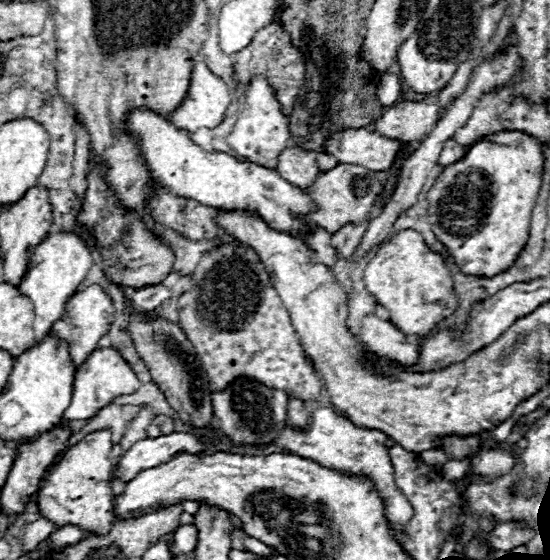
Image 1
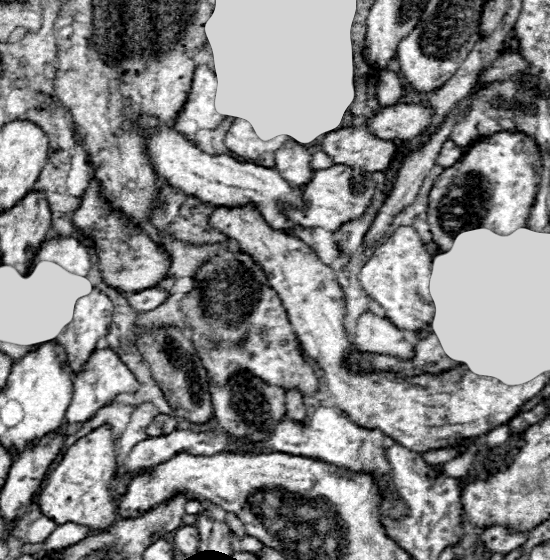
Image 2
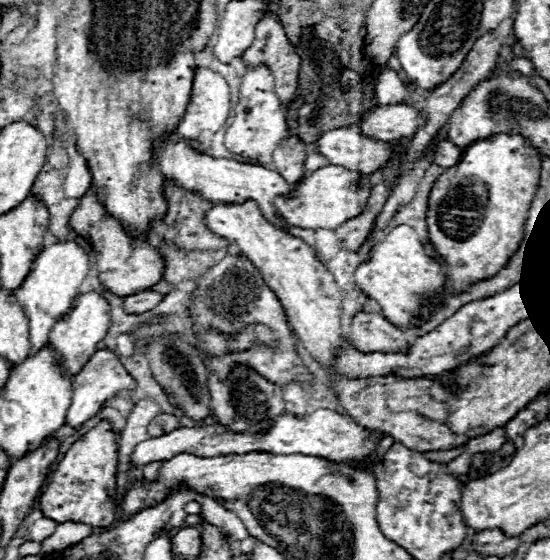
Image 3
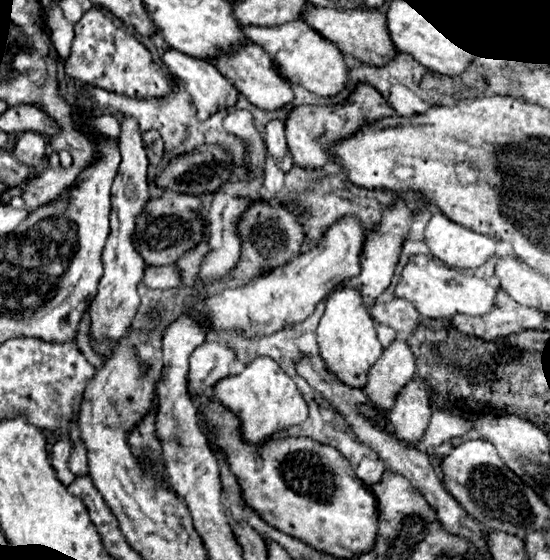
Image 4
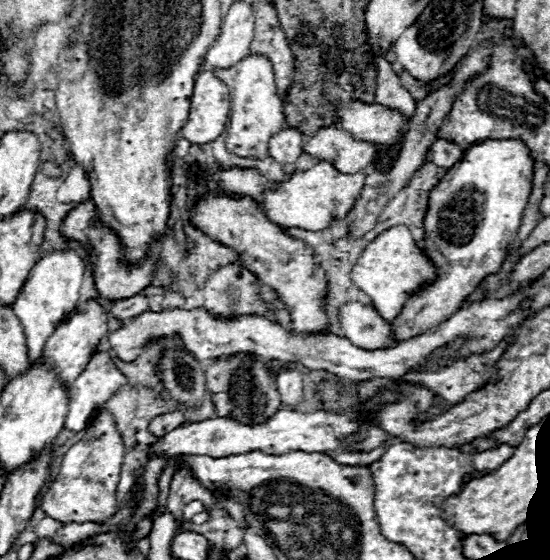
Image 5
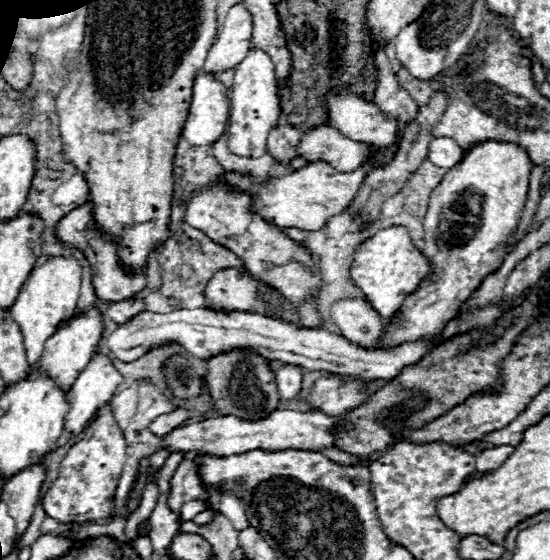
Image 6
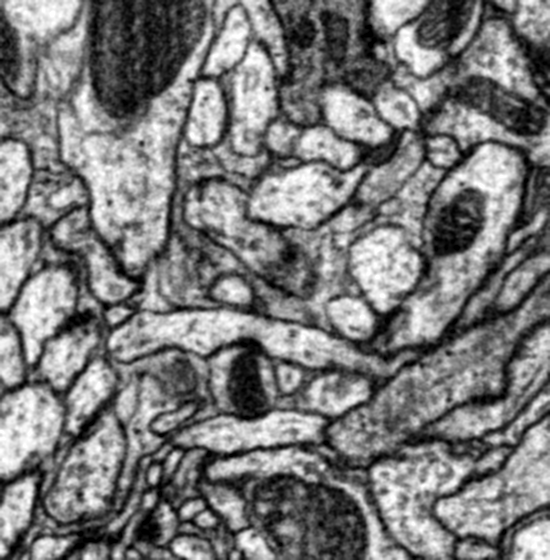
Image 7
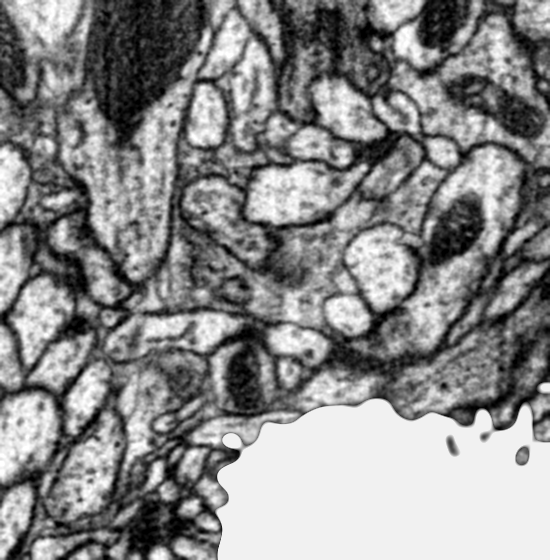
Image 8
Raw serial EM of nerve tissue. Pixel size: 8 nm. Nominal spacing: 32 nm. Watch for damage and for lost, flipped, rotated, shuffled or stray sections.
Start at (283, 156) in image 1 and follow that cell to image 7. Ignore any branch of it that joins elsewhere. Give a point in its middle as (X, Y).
(280, 134)

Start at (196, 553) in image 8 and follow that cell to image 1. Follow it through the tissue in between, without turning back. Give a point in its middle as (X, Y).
(186, 537)

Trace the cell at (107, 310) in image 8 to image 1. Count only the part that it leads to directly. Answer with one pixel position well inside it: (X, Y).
(147, 299)

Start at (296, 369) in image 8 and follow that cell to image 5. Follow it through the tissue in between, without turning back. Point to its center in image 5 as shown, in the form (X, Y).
(290, 383)

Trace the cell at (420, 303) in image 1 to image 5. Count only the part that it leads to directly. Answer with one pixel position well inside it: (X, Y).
(392, 269)

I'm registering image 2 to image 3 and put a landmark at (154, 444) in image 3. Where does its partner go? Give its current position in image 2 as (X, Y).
(154, 444)

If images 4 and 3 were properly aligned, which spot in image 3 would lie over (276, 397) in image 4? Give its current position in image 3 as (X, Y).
(390, 258)

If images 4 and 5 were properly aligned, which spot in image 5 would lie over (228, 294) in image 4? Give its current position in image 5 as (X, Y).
(297, 324)

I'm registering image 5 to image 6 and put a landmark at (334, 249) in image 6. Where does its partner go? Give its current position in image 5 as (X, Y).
(334, 249)

